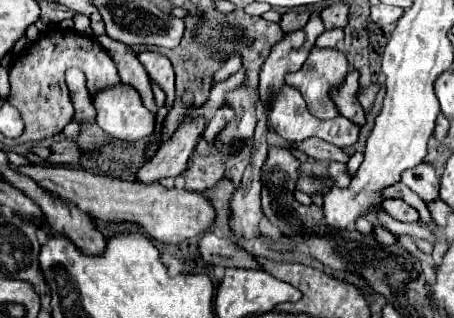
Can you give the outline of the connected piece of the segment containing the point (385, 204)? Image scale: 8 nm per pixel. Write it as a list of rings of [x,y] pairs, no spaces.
[[[384,199],[380,207],[382,207],[382,211],[386,211],[390,217],[394,217],[398,221],[406,221],[406,223],[418,221],[418,211],[400,199]]]

